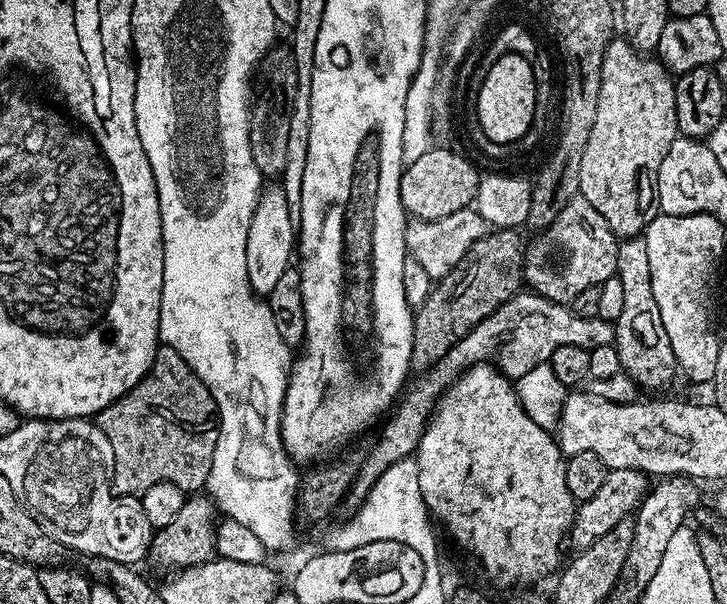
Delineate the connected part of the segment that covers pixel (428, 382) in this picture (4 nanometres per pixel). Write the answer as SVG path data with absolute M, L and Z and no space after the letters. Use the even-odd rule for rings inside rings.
M521 290L511 296L494 314L487 316L474 330L470 330L427 372L419 377L420 381L403 393L402 399L383 423L376 445L361 459L360 469L354 478L346 497L347 507L355 510L363 504L376 485L377 478L399 460L409 459L415 453L425 430L426 421L433 415L438 401L468 369L475 364L491 362L500 369L503 376L517 382L524 374L539 364L547 364L550 354L558 346L582 346L588 351L602 345L615 343L615 325L600 317L578 318L571 307L556 304L544 296L537 296L531 290ZM413 387L413 388L412 388ZM412 388L412 389L411 389ZM404 400L404 401L403 401Z

